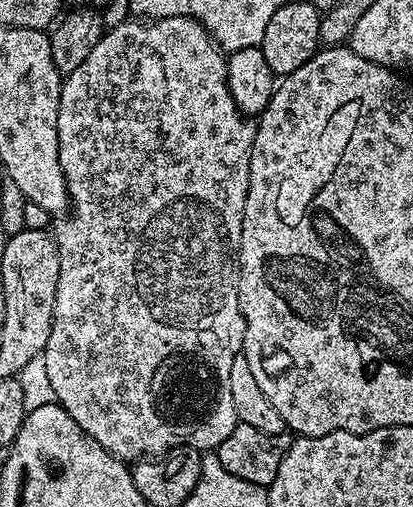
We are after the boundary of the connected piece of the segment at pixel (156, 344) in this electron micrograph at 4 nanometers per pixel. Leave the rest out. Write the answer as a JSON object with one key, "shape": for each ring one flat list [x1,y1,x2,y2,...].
{"shape":[[159,17,159,18,156,18,156,19,153,19,153,20,150,20,150,21,149,21,149,22,148,22,148,23,142,23,142,22,141,22,141,21,140,21,140,20,137,20,137,19,128,19,128,20,129,20,129,21,125,21,125,22,123,22,123,23,122,23,122,25,117,25,117,26,115,26,115,27,114,27,114,29,113,29,113,26,112,26,112,28,110,28,110,29,109,29,109,30,108,30,108,32,106,32,106,33,105,33,105,34,104,34,104,35,102,35,102,37,101,37,101,38,100,38,100,39,99,39,99,43,95,43,95,51,91,51,91,55,87,55,87,59,83,59,83,63,79,63,79,67,75,67,75,71,71,71,71,72,70,72,70,73,69,73,69,74,67,74,67,76,66,76,66,77,65,77,65,78,64,78,64,80,62,80,62,82,61,82,61,98,60,98,60,99,59,99,59,119,58,119,58,120,57,120,57,134,58,134,58,135,59,135,59,167,63,167,63,175,64,175,64,176,65,176,65,182,66,182,66,183,67,183,67,191,68,191,68,192,69,192,69,204,70,204,70,206,71,206,71,212,70,212,70,213,69,213,69,214,68,214,68,216,66,216,66,217,65,217,65,218,64,218,64,219,61,219,61,220,65,220,65,219,66,219,66,221,61,221,61,222,59,222,59,223,58,223,58,225,57,225,57,233,56,233,56,232,55,232,55,240,56,240,56,243,57,243,57,250,58,250,58,251,59,251,59,283,58,283,58,284,57,284,57,286,56,286,56,287,55,287,55,299,54,299,54,300,53,300,53,322,52,322,52,323,51,323,51,335,47,335,47,347,46,347,46,348,45,348,45,351,44,351,44,354,43,354,43,356,44,356,44,359,45,359,45,362,46,362,46,363,47,363,47,379,48,379,48,380,49,380,49,382,50,382,50,383,51,383,51,391,52,391,52,392,53,392,53,396,54,396,54,398,55,398,55,401,56,401,56,404,59,404,59,405,62,405,62,407,63,407,63,408,65,408,65,410,66,410,66,411,67,411,67,415,71,415,71,419,75,419,75,423,79,423,79,427,80,427,80,428,81,428,81,429,82,429,82,430,83,430,83,432,85,432,85,433,88,433,88,434,89,434,89,436,91,436,91,437,93,437,93,438,94,438,94,439,95,439,95,440,97,440,97,442,98,442,98,443,99,443,99,447,103,447,103,448,104,448,104,449,105,449,105,450,107,450,107,452,109,452,109,453,110,453,110,454,111,454,111,455,112,455,112,457,117,457,117,458,119,458,119,459,120,459,120,460,121,460,121,461,123,461,123,462,126,462,126,463,136,463,136,462,138,462,138,461,140,461,140,460,142,460,142,459,149,459,149,458,152,458,152,457,153,457,153,456,154,456,154,455,164,455,164,454,166,454,166,453,168,453,168,452,169,452,169,450,171,450,171,449,174,449,174,448,175,448,175,447,176,447,176,445,190,445,190,447,191,447,191,448,193,448,193,449,200,449,200,450,202,450,202,451,213,451,213,450,216,450,216,448,217,448,217,445,218,445,218,444,219,444,219,443,223,443,223,439,227,439,227,435,231,435,231,431,235,431,235,427,236,427,236,426,237,426,237,424,238,424,238,423,239,423,239,422,238,422,238,420,237,420,237,416,236,416,236,415,235,415,235,402,233,402,233,401,232,401,232,400,231,400,231,363,235,363,235,359,236,359,236,358,237,358,237,357,239,357,239,356,242,356,242,353,243,353,243,346,244,346,244,344,245,344,245,320,244,320,244,319,243,319,243,315,242,315,242,314,241,314,241,308,240,308,240,307,239,307,239,271,240,271,240,270,241,270,241,263,240,263,240,260,239,260,239,258,240,258,240,256,241,256,241,232,242,232,242,231,243,231,243,207,244,207,244,206,245,206,245,200,246,200,246,199,247,199,247,187,248,187,248,186,249,186,249,160,250,160,250,159,251,159,251,147,252,147,252,146,253,146,253,140,254,140,254,139,255,139,255,131,256,131,256,130,257,130,257,127,256,127,256,124,254,124,254,122,253,122,253,121,252,121,252,120,250,120,250,118,249,118,249,117,248,117,248,116,246,116,246,114,244,114,244,113,242,113,242,112,240,112,240,111,239,111,239,110,238,110,238,107,237,107,237,104,236,104,236,103,235,103,235,99,234,99,234,98,233,98,233,96,232,96,232,95,231,95,231,91,230,91,230,90,229,90,229,82,228,82,228,81,227,81,227,57,226,57,226,54,225,54,225,53,224,53,224,52,222,52,222,50,221,50,221,49,220,49,220,48,218,48,218,46,217,46,217,45,216,45,216,44,214,44,214,42,213,42,213,41,212,41,212,40,211,40,211,38,210,38,210,35,209,35,209,33,208,33,208,32,207,32,207,31,206,31,206,29,205,29,205,28,204,28,204,27,202,27,202,25,201,25,201,24,199,24,199,22,197,22,197,21,196,21,196,20,195,20,195,19,191,19,191,18,190,18,190,17]]}

